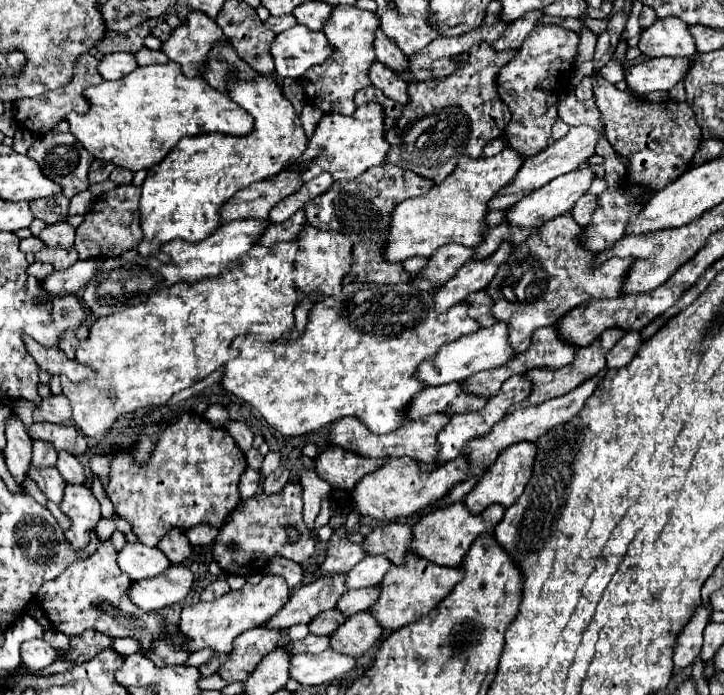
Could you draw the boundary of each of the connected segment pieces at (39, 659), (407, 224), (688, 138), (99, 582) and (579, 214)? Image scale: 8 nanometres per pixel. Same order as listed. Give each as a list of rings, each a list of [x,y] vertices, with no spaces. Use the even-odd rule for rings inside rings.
[[[33,639],[21,645],[21,661],[25,667],[33,671],[41,671],[49,667],[55,661],[55,657],[57,657],[55,649],[45,639]]]
[[[511,147],[487,159],[461,157],[457,169],[453,169],[445,181],[433,185],[425,195],[401,201],[393,209],[389,237],[383,249],[385,261],[399,263],[409,257],[429,257],[437,247],[447,243],[461,243],[465,247],[479,245],[487,229],[485,217],[489,199],[517,175],[521,163],[523,159]]]
[[[591,77],[597,109],[605,123],[605,135],[613,149],[627,157],[625,185],[641,185],[647,191],[661,191],[667,183],[685,173],[701,141],[701,127],[695,121],[695,113],[689,103],[679,101],[647,101],[645,97],[633,97],[627,91],[619,91],[613,83],[601,77]]]
[[[111,541],[103,543],[95,555],[77,565],[69,565],[69,569],[65,569],[57,579],[41,585],[37,601],[47,613],[53,627],[65,635],[81,635],[93,627],[99,633],[107,633],[111,637],[137,637],[141,639],[141,649],[147,651],[151,649],[151,641],[159,637],[163,619],[169,621],[169,633],[173,633],[173,629],[179,629],[181,605],[175,603],[153,613],[137,609],[137,605],[133,605],[125,595],[131,579],[117,567],[115,557],[117,551],[113,549]]]
[[[585,193],[585,197],[581,197],[581,201],[577,201],[577,205],[573,207],[573,219],[577,221],[577,225],[587,227],[591,223],[591,215],[597,207],[597,197]]]

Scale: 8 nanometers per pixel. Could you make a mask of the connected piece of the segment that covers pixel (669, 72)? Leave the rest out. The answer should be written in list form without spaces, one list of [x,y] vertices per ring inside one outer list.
[[[649,59],[625,69],[627,87],[637,95],[647,95],[651,91],[669,91],[687,73],[691,59]]]

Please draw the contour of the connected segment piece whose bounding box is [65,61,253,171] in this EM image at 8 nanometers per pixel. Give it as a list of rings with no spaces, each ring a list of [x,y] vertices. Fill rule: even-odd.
[[[173,61],[163,65],[145,65],[117,81],[101,81],[95,87],[85,89],[85,99],[89,101],[89,111],[85,115],[69,113],[65,119],[71,125],[71,133],[81,141],[81,145],[97,159],[109,161],[117,167],[139,171],[157,165],[181,137],[201,135],[201,133],[225,133],[225,135],[247,135],[253,129],[251,115],[233,103],[225,93],[215,91],[203,77],[189,79],[181,73],[181,67]]]

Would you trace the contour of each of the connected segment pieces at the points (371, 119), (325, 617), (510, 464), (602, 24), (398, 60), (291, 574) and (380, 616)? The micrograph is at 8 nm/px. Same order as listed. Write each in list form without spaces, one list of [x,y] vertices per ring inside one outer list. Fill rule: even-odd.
[[[369,103],[357,107],[357,111],[349,117],[339,113],[323,115],[317,123],[315,133],[309,137],[309,145],[301,155],[301,161],[297,163],[311,161],[307,169],[303,169],[301,175],[303,181],[309,181],[323,171],[331,173],[335,179],[353,179],[359,173],[367,171],[369,167],[385,163],[387,151],[389,151],[389,143],[383,139],[383,109],[377,103]]]
[[[331,609],[331,611],[323,611],[319,613],[319,617],[315,617],[313,621],[309,621],[309,633],[313,635],[331,635],[347,617],[341,615],[339,611]]]
[[[529,441],[525,443],[517,443],[517,445],[509,445],[509,449],[503,449],[497,457],[497,461],[489,467],[489,473],[485,473],[485,477],[481,477],[481,481],[477,483],[477,489],[473,489],[473,493],[469,493],[469,497],[465,497],[465,507],[477,515],[483,509],[487,509],[493,503],[499,503],[503,507],[513,505],[513,501],[517,501],[517,497],[523,493],[531,471],[533,471],[533,461],[535,461],[535,453],[537,447]]]
[[[581,17],[581,21],[583,21],[583,25],[591,31],[591,33],[595,33],[597,37],[607,29],[607,19],[609,17],[605,17],[605,19],[591,19],[591,17]]]
[[[381,27],[375,31],[373,45],[375,45],[375,55],[381,63],[389,65],[397,73],[407,73],[405,53],[401,53],[401,49],[397,49],[397,45],[393,45],[393,41],[389,41],[389,37],[385,37],[385,33],[381,33]]]
[[[273,557],[273,561],[269,561],[269,565],[265,565],[263,573],[265,575],[281,575],[281,577],[285,577],[285,581],[287,581],[287,585],[291,589],[295,589],[303,579],[301,565],[289,561],[285,557]]]
[[[411,553],[405,555],[405,565],[391,567],[389,573],[381,579],[381,593],[377,599],[377,605],[373,605],[371,613],[377,617],[379,625],[383,629],[395,631],[407,625],[409,621],[417,621],[419,617],[427,615],[429,609],[437,607],[437,603],[463,579],[463,569],[461,567],[441,567],[441,565],[431,565],[429,561],[423,561]]]

